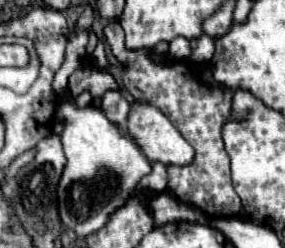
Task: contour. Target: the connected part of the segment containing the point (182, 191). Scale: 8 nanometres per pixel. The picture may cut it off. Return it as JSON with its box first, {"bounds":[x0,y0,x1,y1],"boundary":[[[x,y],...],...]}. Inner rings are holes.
{"bounds":[103,21,241,219],"boundary":[[[117,21],[107,23],[103,27],[103,33],[107,43],[111,45],[113,55],[119,59],[119,63],[123,63],[123,87],[135,99],[157,105],[179,129],[183,139],[195,149],[193,163],[185,167],[167,167],[167,191],[173,197],[181,199],[181,203],[189,203],[191,207],[201,209],[209,219],[237,217],[241,213],[241,199],[231,183],[229,155],[225,153],[221,135],[221,127],[231,115],[233,91],[217,83],[207,65],[199,65],[191,59],[157,61],[157,53],[153,49],[127,49],[123,27]]]}

